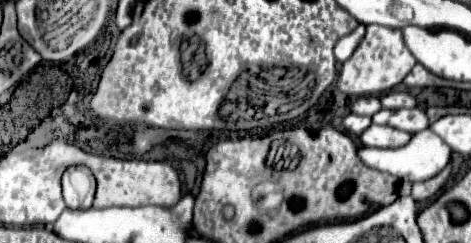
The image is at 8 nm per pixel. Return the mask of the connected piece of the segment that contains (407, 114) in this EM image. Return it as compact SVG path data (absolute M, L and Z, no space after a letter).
M414 107L414 109L398 109L398 111L380 109L378 113L374 113L372 121L376 125L388 125L388 127L406 131L410 135L414 135L414 133L418 133L418 131L428 127L428 117L418 107Z

